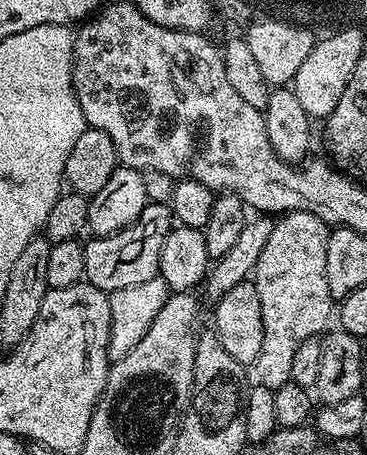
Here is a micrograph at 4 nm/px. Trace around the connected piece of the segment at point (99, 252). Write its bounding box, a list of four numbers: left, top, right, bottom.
[83,203,175,292]

